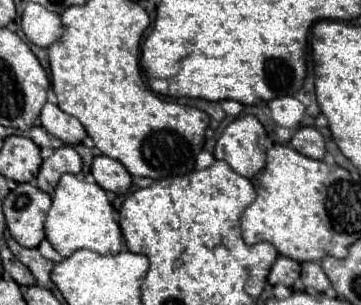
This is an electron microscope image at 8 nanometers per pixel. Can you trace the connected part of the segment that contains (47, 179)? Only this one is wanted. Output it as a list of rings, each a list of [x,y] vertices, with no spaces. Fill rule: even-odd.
[[[61,146],[54,150],[47,160],[43,160],[41,170],[37,174],[37,188],[43,190],[45,194],[53,194],[61,174],[65,172],[79,174],[79,170],[81,170],[81,156],[72,146]]]

